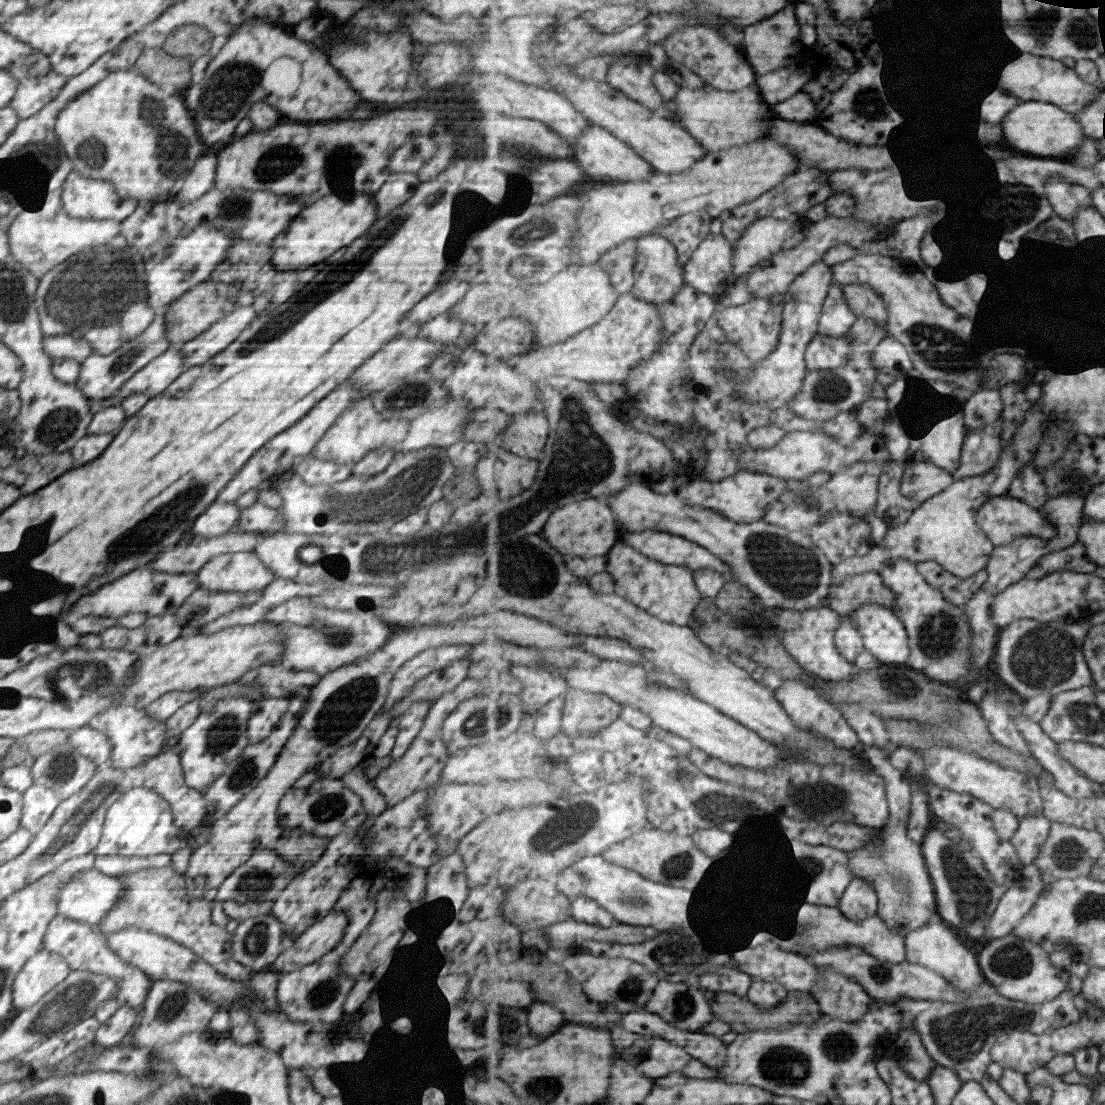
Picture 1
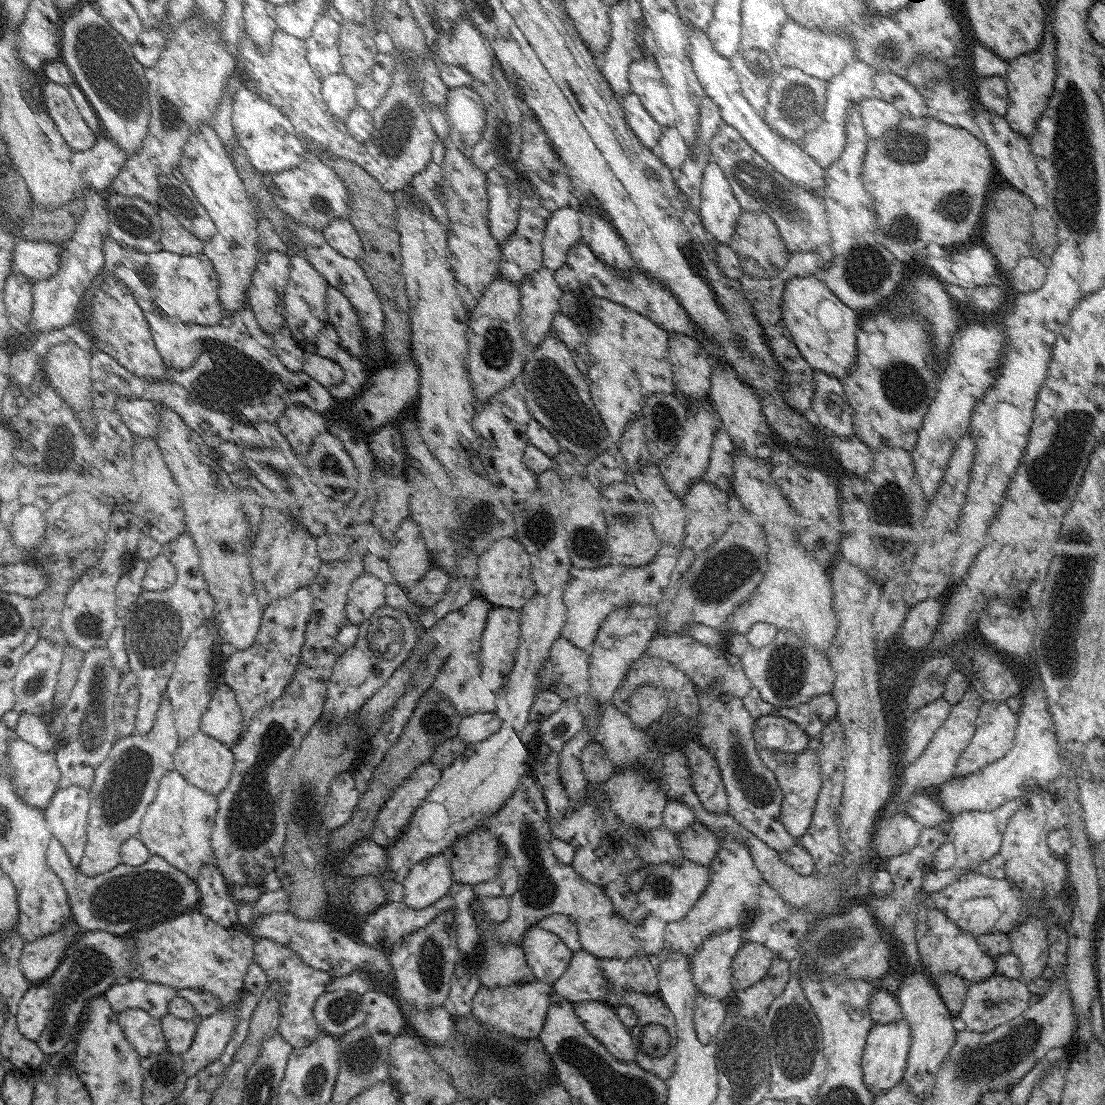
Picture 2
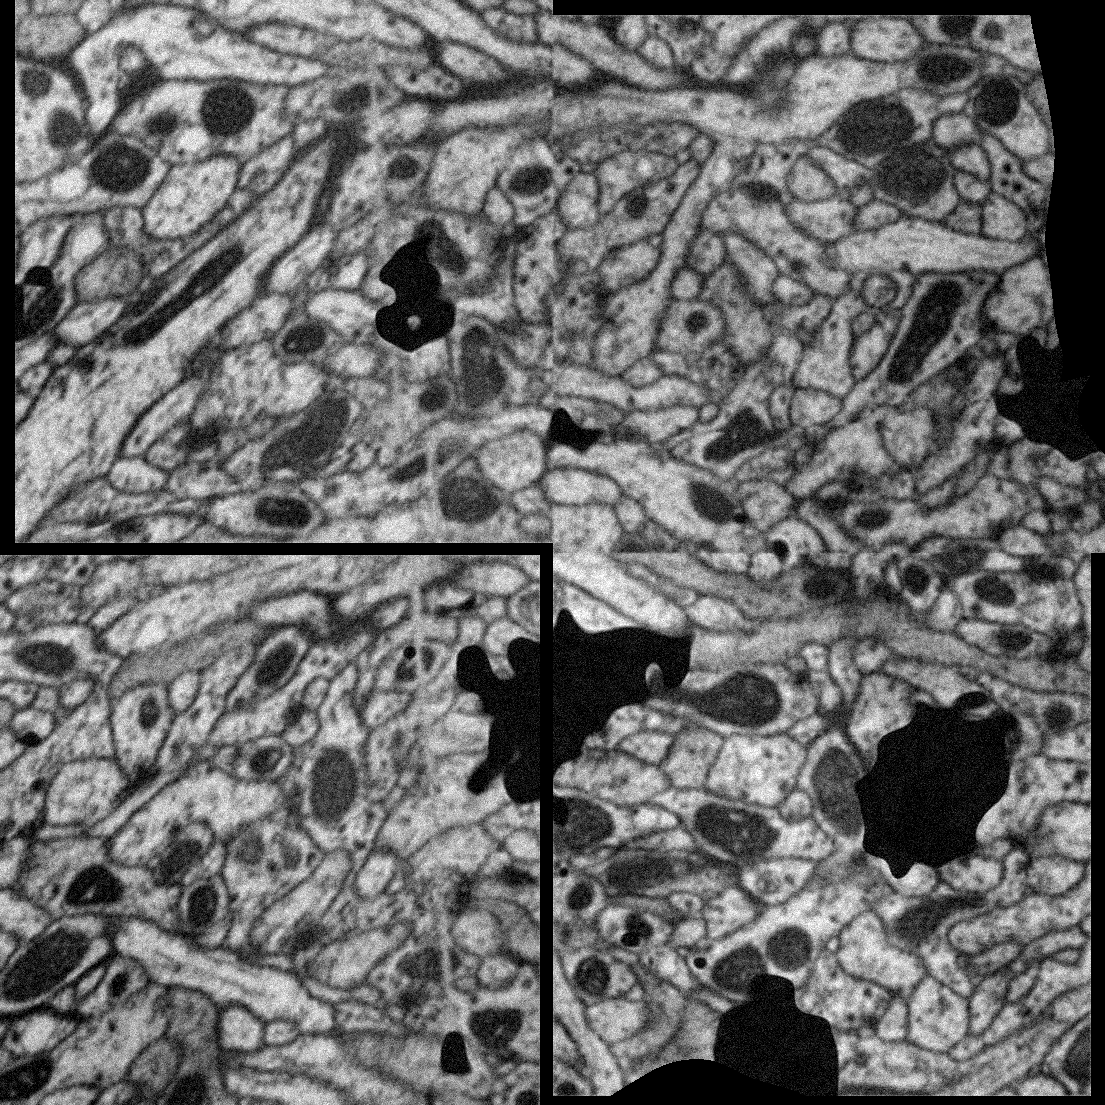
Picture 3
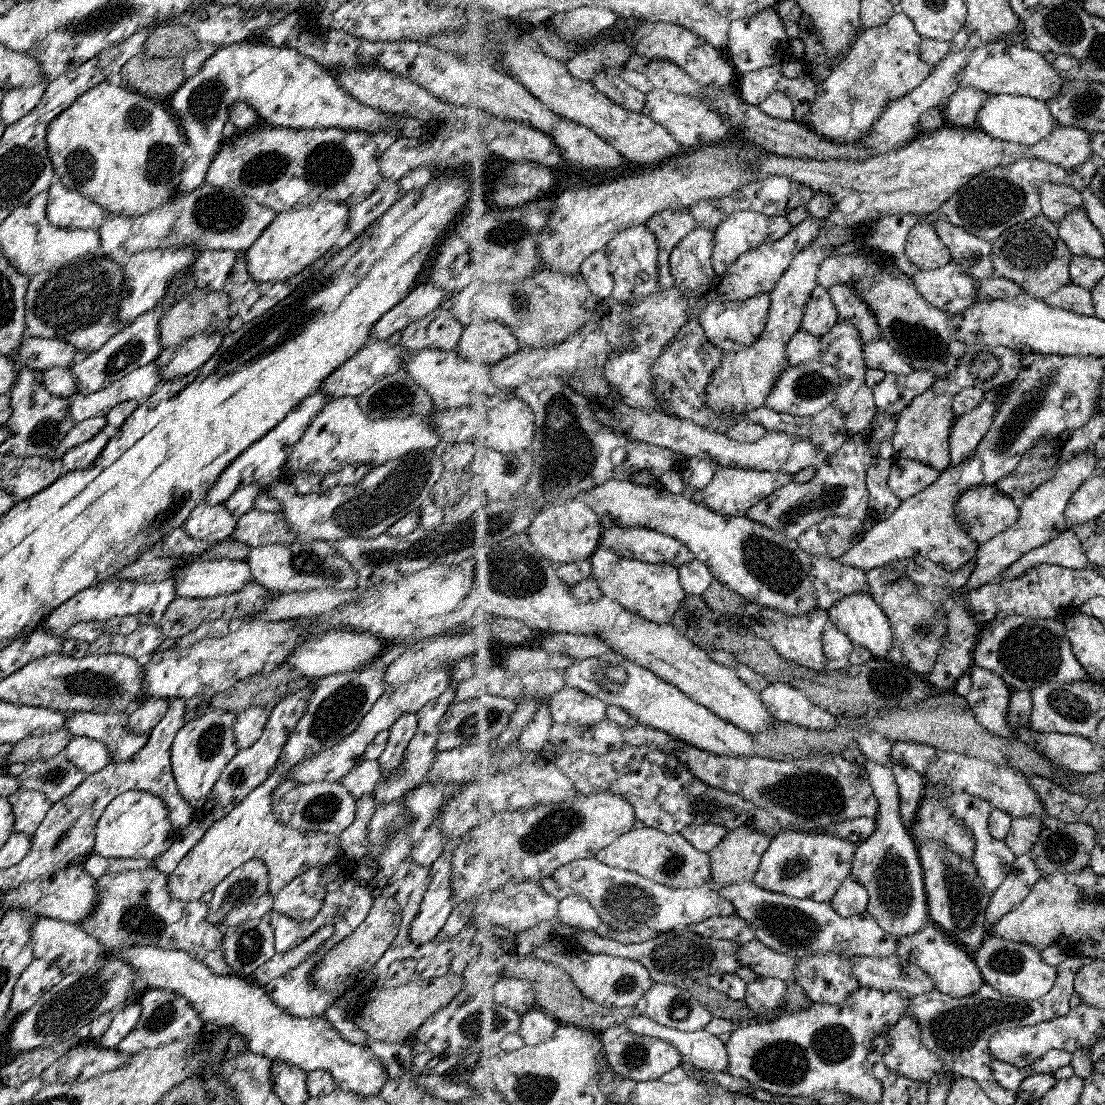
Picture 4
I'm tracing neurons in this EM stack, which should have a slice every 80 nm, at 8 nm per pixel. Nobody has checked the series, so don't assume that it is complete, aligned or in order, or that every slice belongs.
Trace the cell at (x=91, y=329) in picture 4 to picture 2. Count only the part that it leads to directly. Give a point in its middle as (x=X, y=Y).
(x=795, y=101)

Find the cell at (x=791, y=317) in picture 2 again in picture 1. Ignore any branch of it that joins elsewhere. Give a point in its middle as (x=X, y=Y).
(x=332, y=224)

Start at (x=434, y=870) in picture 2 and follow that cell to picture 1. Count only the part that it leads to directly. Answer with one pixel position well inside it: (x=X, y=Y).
(x=885, y=637)

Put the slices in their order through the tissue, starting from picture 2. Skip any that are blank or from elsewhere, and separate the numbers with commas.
2, 3, 4, 1

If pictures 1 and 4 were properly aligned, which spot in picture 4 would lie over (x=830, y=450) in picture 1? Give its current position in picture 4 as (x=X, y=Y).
(x=817, y=446)

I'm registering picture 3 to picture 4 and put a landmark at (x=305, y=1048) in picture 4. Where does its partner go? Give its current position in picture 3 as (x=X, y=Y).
(x=266, y=1001)

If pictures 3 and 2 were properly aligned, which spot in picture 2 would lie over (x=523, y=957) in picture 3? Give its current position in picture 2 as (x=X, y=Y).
(x=46, y=557)

